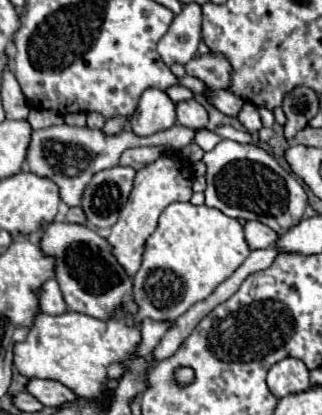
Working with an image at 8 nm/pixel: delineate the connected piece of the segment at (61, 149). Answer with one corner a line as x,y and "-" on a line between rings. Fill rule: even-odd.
181,124
171,126
169,130
161,130
157,134
151,136
137,136
129,130
121,132
119,136
105,136
101,130
95,128
75,128
75,126
49,126
49,128
41,128
41,130
33,130
31,134
31,142
27,148
27,164
29,170
37,176
49,178
59,186
59,196
67,206
79,206
81,204
81,194
85,190
85,186
89,184
89,180
93,178
95,172
105,170
105,168
113,168
117,166
117,158
121,156
121,152
125,148
133,148
133,146
165,146
165,148
185,148
195,136
195,130
189,130

